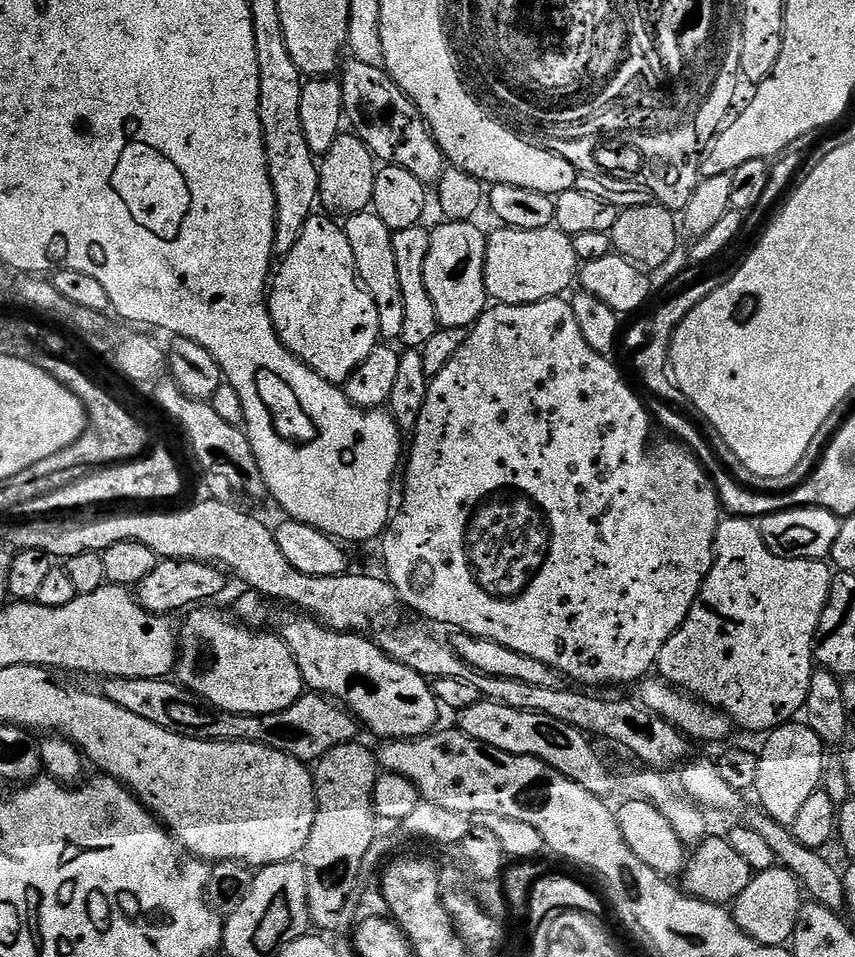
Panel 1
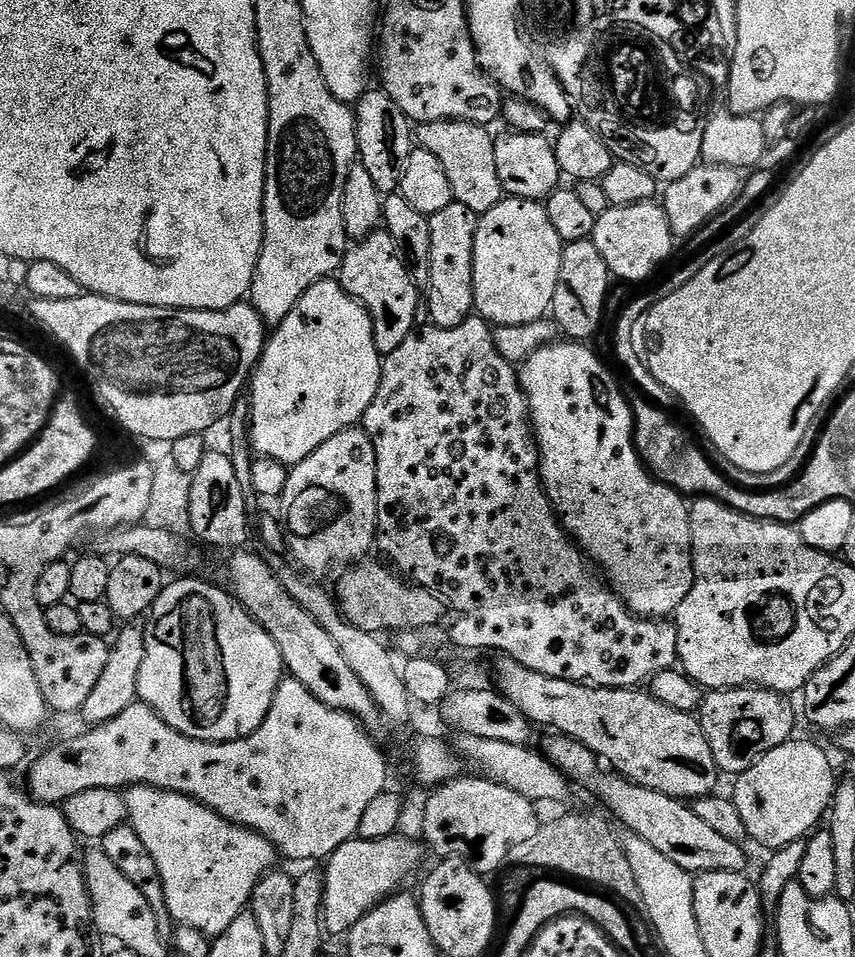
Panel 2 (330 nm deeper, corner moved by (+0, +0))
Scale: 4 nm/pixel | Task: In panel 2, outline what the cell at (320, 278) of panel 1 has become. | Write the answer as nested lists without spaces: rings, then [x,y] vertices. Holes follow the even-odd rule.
[[[336,278],[320,280],[314,286],[310,286],[310,290],[306,290],[306,294],[302,294],[302,298],[298,298],[294,310],[290,310],[290,314],[286,314],[286,318],[281,324],[275,325],[273,332],[276,333],[273,336],[271,333],[267,337],[264,352],[260,355],[260,363],[256,365],[250,377],[250,392],[252,388],[252,396],[250,395],[250,447],[257,457],[291,466],[310,458],[310,454],[314,454],[314,450],[318,450],[318,446],[322,446],[324,442],[330,442],[330,438],[334,438],[334,434],[347,428],[357,427],[363,421],[367,408],[374,401],[375,395],[378,394],[382,357],[374,342],[374,326],[370,314],[341,286],[339,279]]]

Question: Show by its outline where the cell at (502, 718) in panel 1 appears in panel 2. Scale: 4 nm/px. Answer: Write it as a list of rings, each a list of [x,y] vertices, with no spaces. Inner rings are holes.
[[[559,734],[553,735],[551,738],[553,740],[542,749],[543,755],[549,763],[561,775],[567,776],[573,785],[585,784],[605,804],[603,807],[610,813],[612,820],[613,818],[621,820],[628,827],[627,831],[631,835],[650,842],[650,846],[654,846],[654,850],[659,850],[662,854],[666,854],[666,858],[670,858],[670,862],[674,862],[677,866],[682,866],[682,870],[693,874],[701,872],[744,872],[747,869],[748,856],[743,852],[745,849],[741,845],[730,842],[730,838],[716,833],[710,825],[701,822],[698,819],[698,814],[694,814],[692,807],[685,801],[638,786],[632,783],[631,780],[625,780],[619,774],[607,776],[606,773],[600,772],[600,768],[602,769],[601,761],[586,746],[582,746],[582,742],[571,740],[568,736]]]

